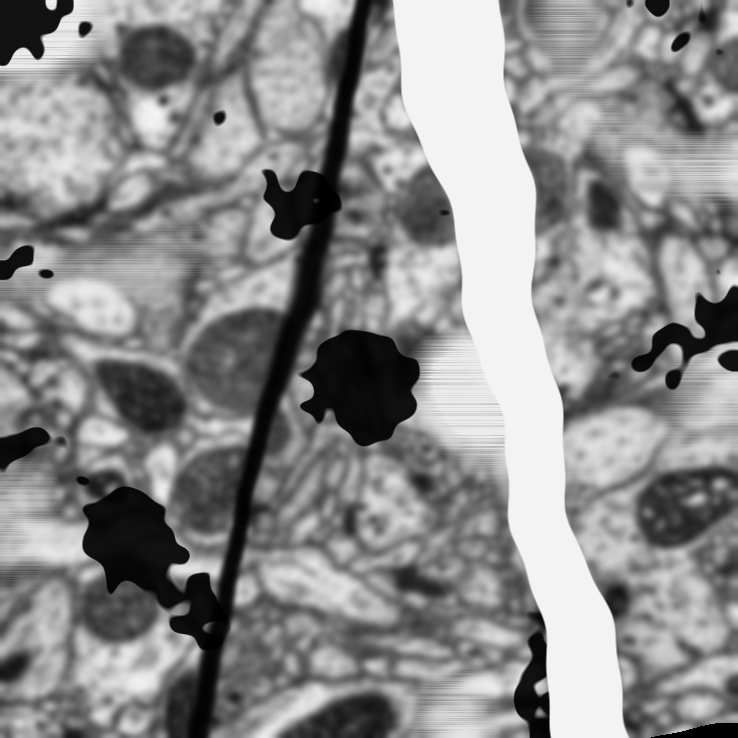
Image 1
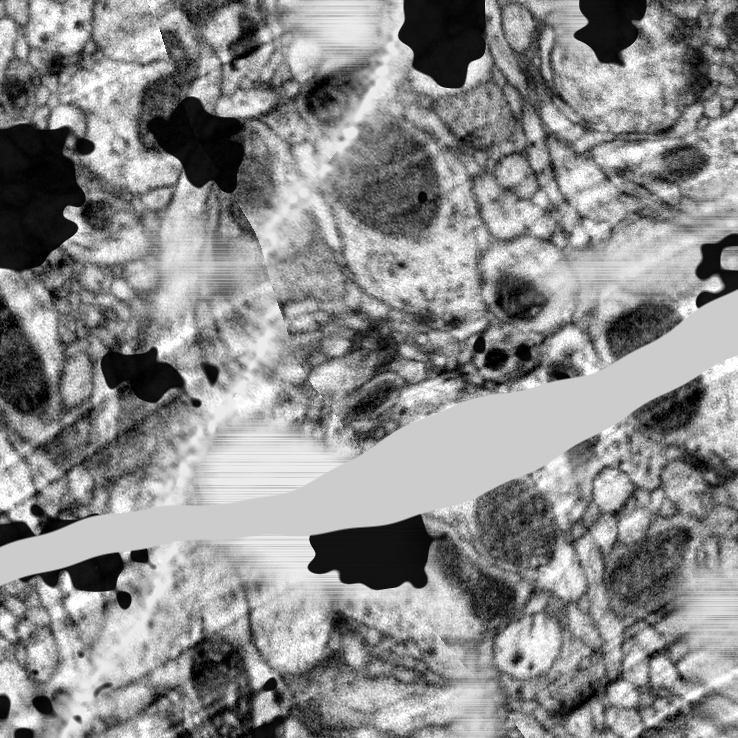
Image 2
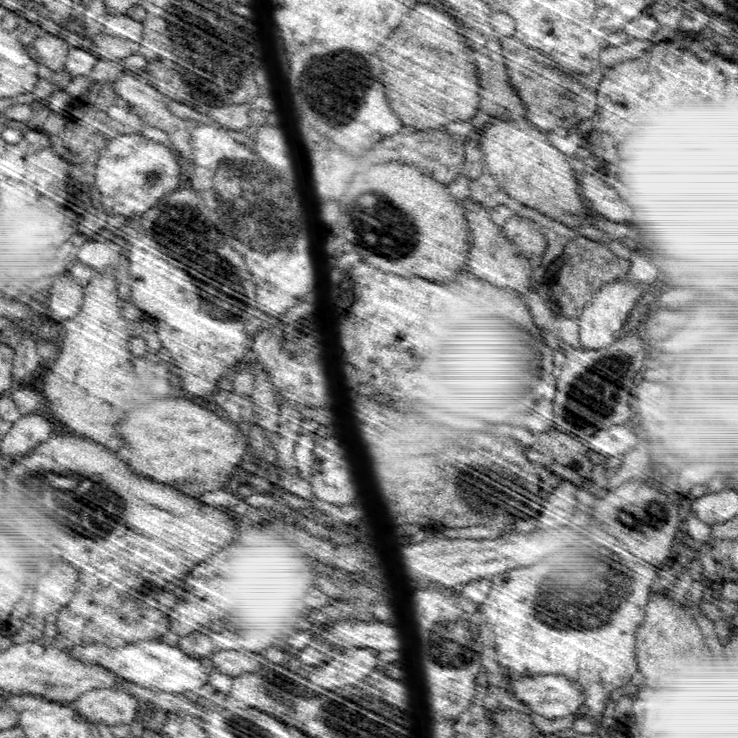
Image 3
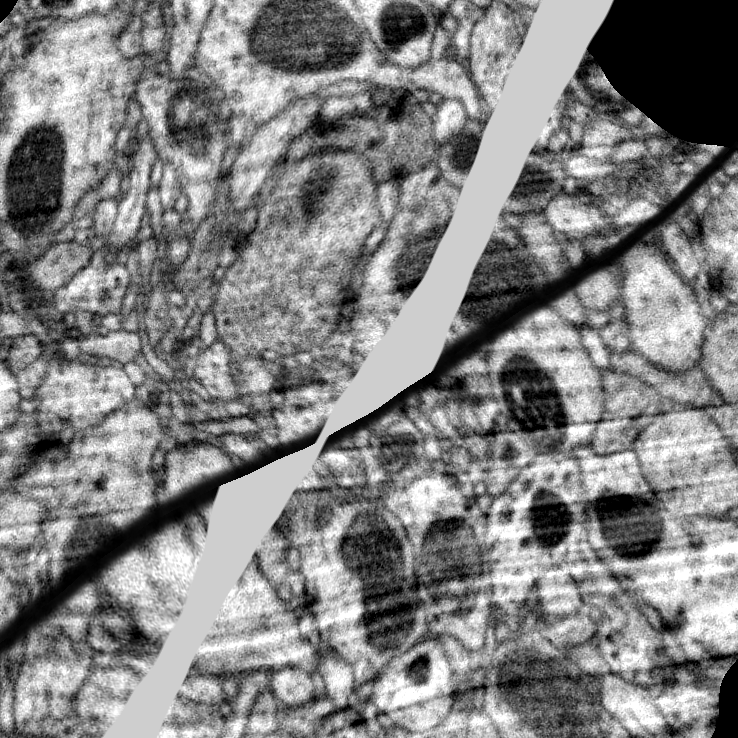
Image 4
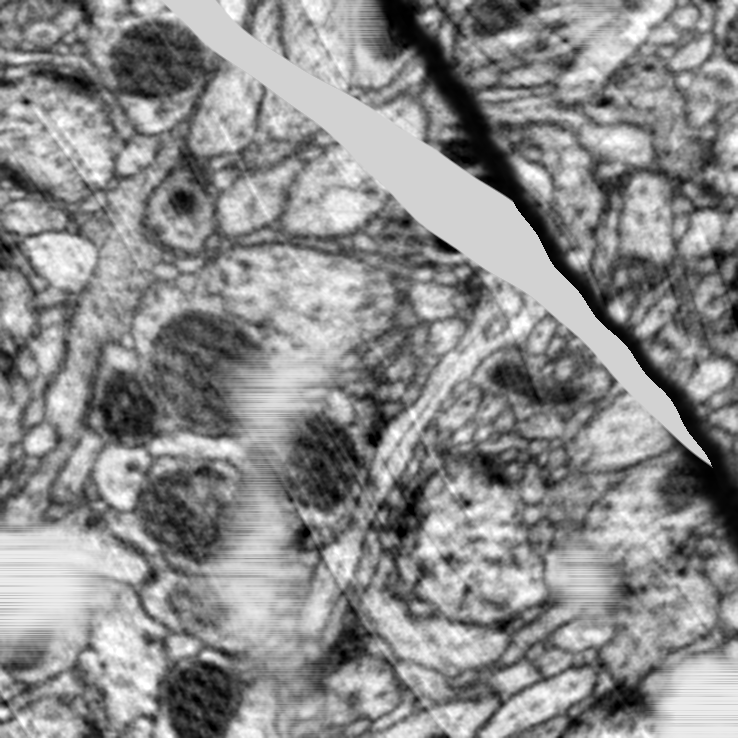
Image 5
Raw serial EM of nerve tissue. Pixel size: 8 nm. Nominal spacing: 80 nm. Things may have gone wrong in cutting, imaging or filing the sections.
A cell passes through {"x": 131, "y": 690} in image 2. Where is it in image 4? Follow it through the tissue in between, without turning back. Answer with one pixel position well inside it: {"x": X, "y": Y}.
{"x": 18, "y": 521}

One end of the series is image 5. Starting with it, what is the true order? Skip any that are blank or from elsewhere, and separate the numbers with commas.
5, 1, 2, 3, 4

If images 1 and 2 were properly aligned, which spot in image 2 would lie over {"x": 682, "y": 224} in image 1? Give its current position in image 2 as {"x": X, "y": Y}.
{"x": 484, "y": 668}

